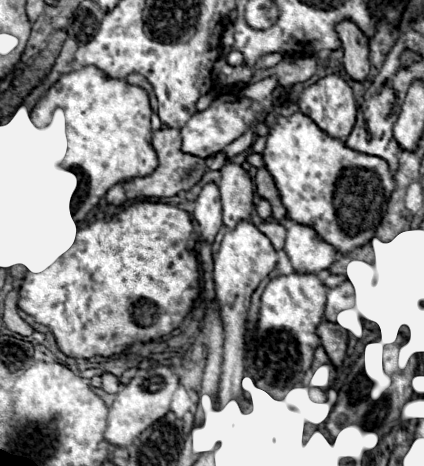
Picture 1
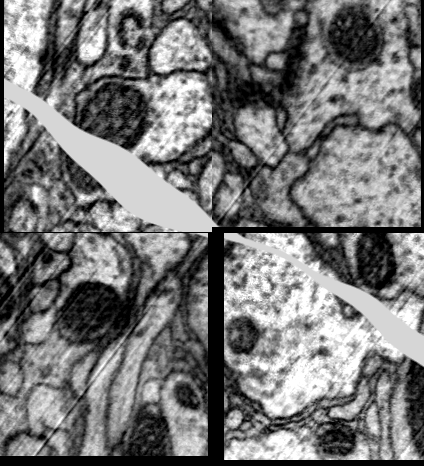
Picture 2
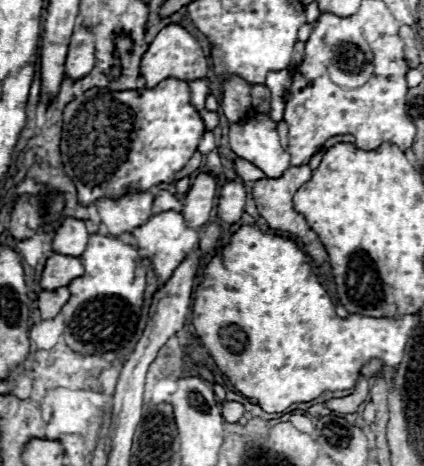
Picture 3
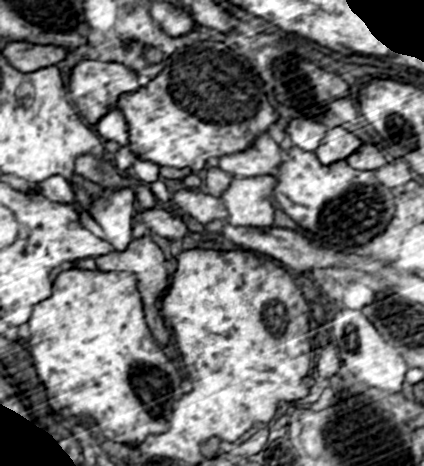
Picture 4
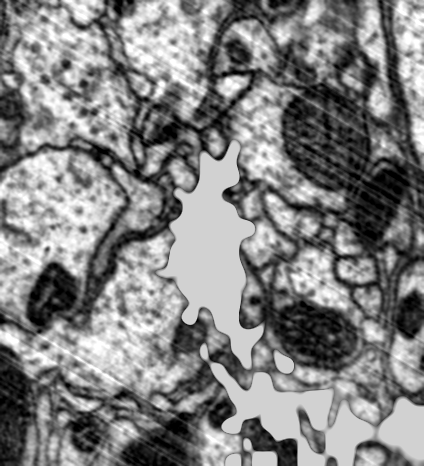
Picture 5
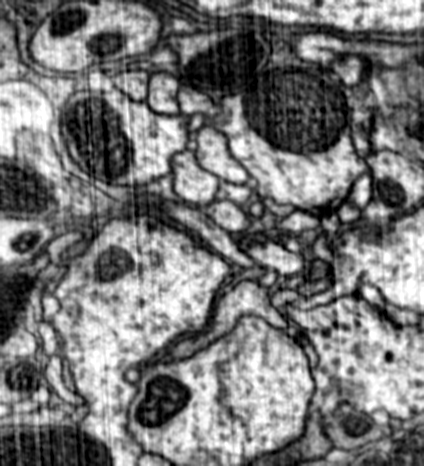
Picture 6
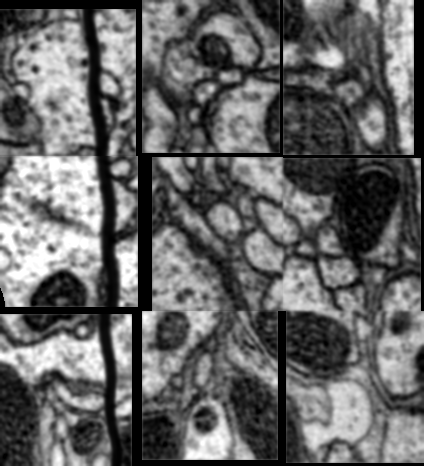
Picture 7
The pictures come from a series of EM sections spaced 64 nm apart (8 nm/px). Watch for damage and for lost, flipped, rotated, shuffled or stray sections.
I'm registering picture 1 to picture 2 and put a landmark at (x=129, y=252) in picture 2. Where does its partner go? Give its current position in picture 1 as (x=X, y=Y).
(x=265, y=284)

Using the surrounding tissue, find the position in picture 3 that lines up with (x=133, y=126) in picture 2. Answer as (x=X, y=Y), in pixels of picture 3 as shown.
(x=118, y=145)

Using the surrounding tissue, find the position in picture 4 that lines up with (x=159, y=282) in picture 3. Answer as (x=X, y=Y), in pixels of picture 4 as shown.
(x=283, y=225)

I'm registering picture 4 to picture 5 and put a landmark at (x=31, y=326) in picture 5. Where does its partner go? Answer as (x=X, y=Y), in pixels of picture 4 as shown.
(x=163, y=430)

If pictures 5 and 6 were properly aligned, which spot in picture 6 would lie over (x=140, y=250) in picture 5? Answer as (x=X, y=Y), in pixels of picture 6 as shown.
(x=201, y=305)

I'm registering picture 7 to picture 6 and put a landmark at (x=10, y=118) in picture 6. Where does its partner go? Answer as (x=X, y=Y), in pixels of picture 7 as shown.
(x=336, y=420)

